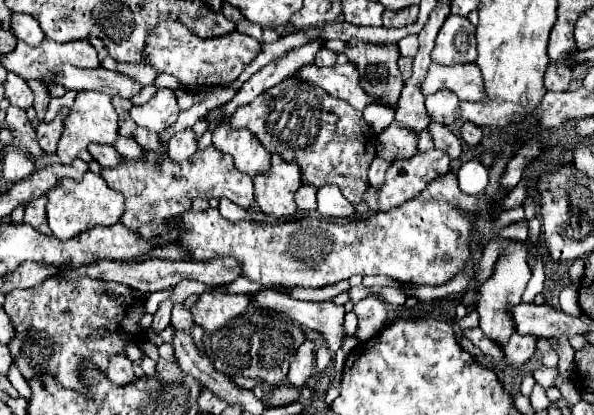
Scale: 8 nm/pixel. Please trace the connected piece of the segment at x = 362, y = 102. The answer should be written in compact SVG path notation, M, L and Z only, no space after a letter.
M351 63L345 65L331 65L331 67L315 67L315 65L303 65L295 73L303 81L315 83L323 87L327 93L333 97L339 97L353 105L355 109L363 109L365 105L373 103L373 97L369 97L361 87L359 87L359 77L357 69Z

